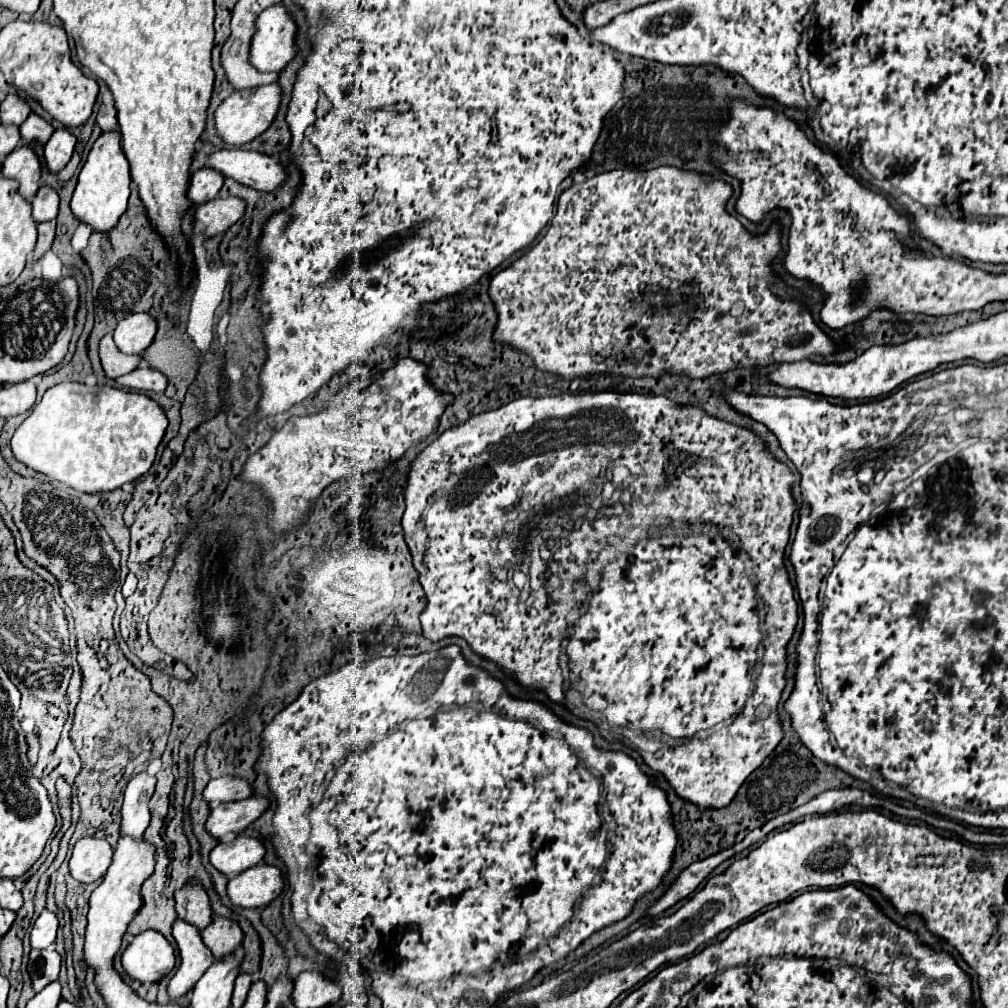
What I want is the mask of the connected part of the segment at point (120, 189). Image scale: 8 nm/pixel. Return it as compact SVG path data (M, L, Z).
M116 130L102 132L80 170L78 184L70 202L72 212L80 222L90 224L94 230L108 232L116 226L118 218L124 214L128 196L130 196L130 166L120 148L120 132Z

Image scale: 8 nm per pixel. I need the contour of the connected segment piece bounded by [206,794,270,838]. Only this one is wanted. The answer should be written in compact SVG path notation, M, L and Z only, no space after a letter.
M252 794L246 800L238 802L224 802L218 808L214 808L208 816L206 830L214 838L222 838L224 834L238 834L242 832L248 824L252 824L260 814L270 806L270 800L266 796Z

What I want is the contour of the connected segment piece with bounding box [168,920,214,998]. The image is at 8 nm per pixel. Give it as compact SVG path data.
M176 920L172 926L172 936L178 944L180 966L170 980L168 992L172 998L178 998L186 994L198 982L198 978L202 978L202 974L214 962L214 956L210 948L202 942L200 930L194 928L194 924L190 922Z

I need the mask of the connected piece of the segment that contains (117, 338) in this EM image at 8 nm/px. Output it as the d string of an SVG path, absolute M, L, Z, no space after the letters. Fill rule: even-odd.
M148 312L126 316L114 330L114 342L124 354L142 354L156 336L156 320Z

